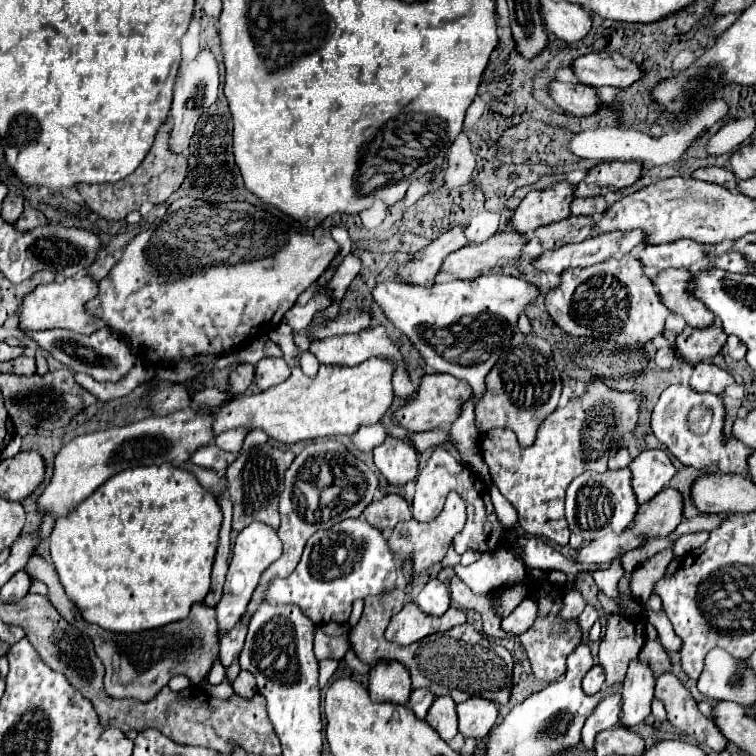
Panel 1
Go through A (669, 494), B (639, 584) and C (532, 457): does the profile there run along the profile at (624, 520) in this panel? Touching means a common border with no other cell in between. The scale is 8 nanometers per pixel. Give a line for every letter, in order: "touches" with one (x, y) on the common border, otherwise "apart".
A: touches (635, 515)
B: apart
C: touches (567, 488)

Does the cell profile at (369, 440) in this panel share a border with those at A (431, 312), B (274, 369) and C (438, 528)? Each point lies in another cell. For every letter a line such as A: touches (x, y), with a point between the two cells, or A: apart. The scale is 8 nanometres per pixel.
A: apart
B: apart
C: apart

